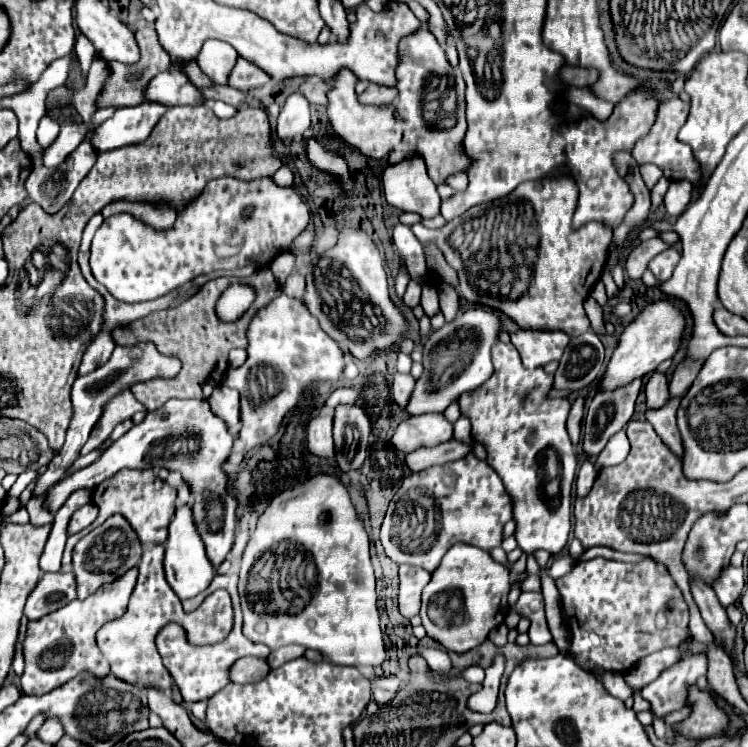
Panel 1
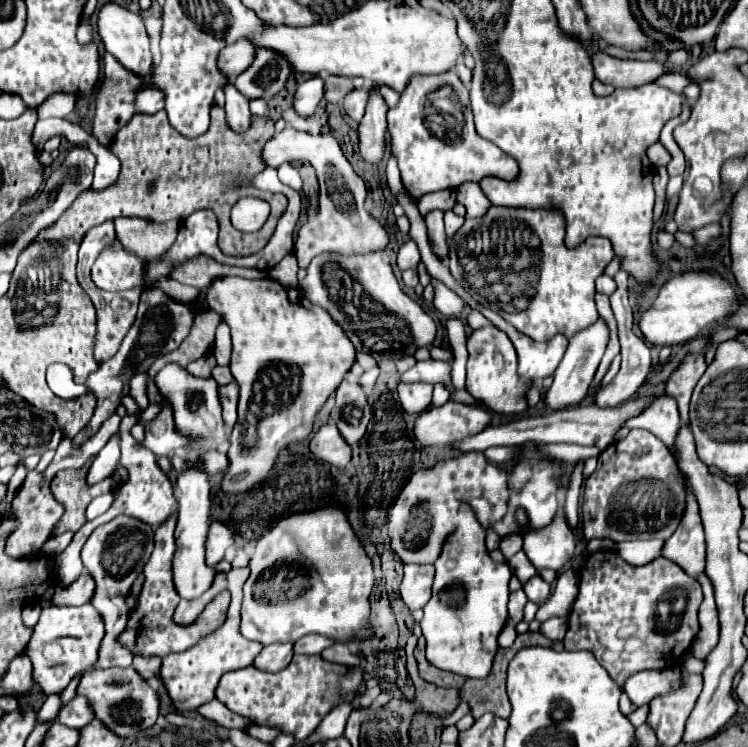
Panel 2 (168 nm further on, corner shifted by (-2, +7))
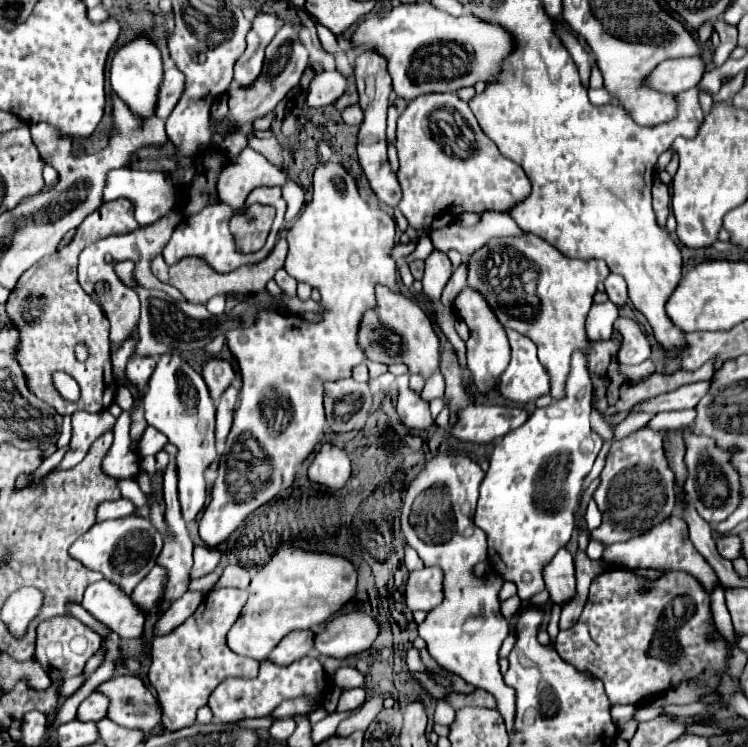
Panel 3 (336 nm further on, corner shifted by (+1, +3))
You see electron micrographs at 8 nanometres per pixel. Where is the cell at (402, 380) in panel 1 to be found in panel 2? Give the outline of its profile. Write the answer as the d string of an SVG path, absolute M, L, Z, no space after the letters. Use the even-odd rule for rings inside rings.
M398 383L398 395L406 413L420 415L432 407L432 385L428 383Z

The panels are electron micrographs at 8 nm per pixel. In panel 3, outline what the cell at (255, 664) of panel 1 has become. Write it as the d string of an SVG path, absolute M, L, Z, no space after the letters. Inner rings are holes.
M297 631L297 633L289 633L289 637L281 639L277 649L273 649L269 653L269 661L275 665L289 665L293 661L303 659L311 649L313 649L313 631L305 633L305 631Z

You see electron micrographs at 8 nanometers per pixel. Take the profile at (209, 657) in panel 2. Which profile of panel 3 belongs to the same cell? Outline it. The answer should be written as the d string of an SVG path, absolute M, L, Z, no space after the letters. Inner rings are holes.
M223 587L205 595L197 611L177 629L153 639L153 665L149 667L149 681L157 691L163 709L165 731L177 731L195 723L199 707L207 705L211 691L229 675L255 677L259 663L253 657L243 657L227 647L227 633L237 621L247 601L245 589Z

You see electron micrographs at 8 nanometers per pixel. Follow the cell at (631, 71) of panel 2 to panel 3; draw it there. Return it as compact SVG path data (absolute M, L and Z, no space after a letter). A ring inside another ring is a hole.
M681 57L661 61L647 77L645 85L661 93L681 93L697 87L703 75L703 61L699 57Z

